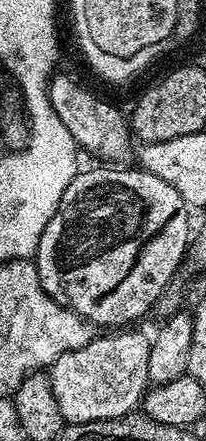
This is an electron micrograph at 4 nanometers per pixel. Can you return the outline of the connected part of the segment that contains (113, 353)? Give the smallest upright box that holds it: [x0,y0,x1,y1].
[51,330,151,424]

